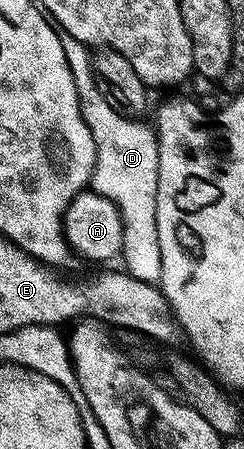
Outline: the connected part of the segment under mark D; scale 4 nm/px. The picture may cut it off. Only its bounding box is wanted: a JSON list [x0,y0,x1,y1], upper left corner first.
[72,60,163,284]

